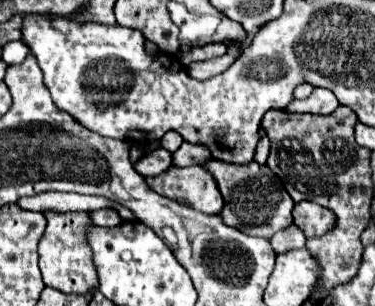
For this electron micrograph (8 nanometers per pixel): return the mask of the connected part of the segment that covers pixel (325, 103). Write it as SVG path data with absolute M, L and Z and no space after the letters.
M313 89L311 97L299 101L299 99L293 99L291 105L287 107L287 111L291 113L313 113L313 115L329 115L333 113L335 109L339 107L335 95L327 89Z

